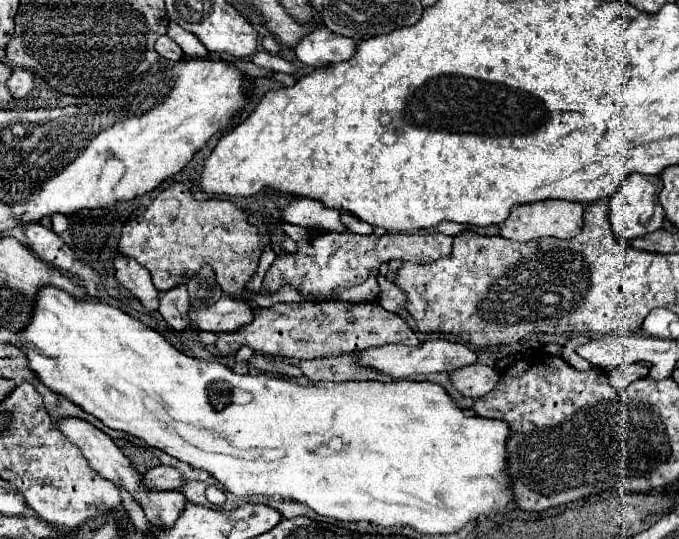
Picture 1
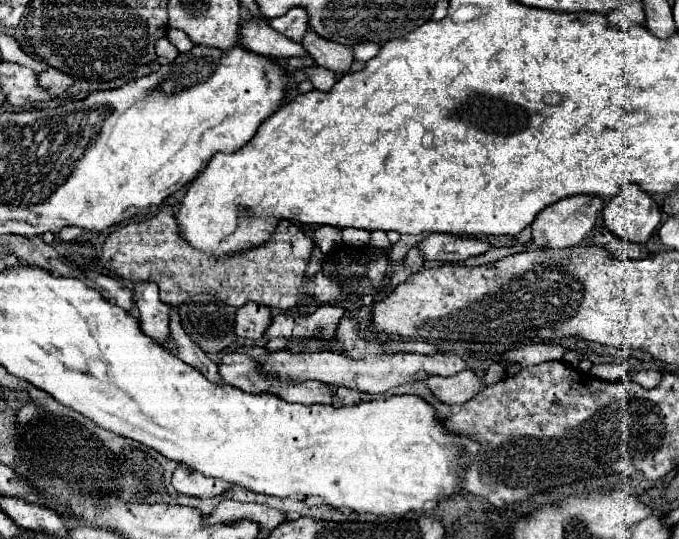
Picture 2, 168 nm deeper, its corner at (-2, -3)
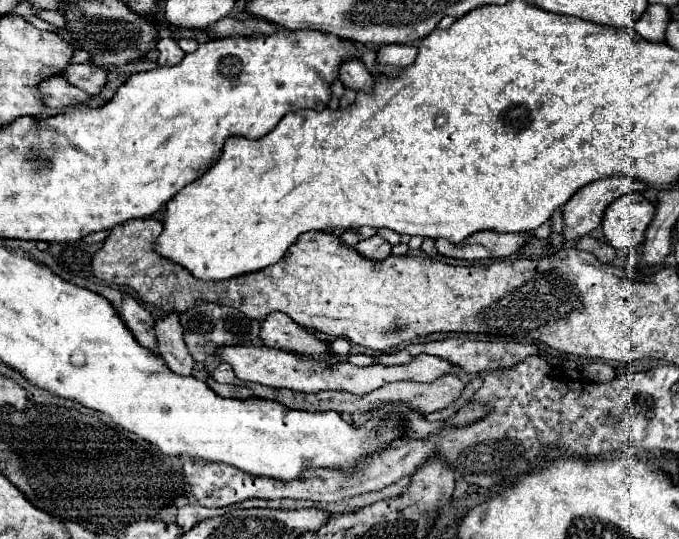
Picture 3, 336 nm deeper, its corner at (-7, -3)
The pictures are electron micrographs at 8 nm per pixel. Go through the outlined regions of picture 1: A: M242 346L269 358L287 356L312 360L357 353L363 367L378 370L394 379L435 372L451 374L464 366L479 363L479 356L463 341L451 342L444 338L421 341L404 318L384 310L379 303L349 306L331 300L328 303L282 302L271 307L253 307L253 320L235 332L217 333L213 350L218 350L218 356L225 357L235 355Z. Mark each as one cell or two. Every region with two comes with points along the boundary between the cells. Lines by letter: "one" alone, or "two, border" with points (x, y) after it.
A: two, border (422, 341), (415, 346), (388, 343), (367, 347), (358, 354)

